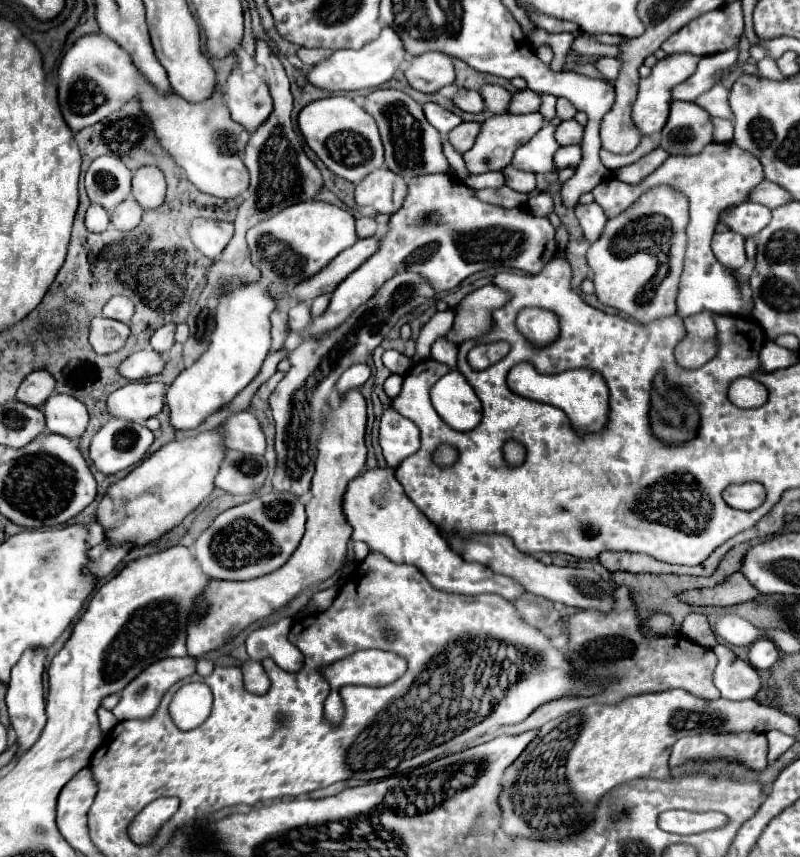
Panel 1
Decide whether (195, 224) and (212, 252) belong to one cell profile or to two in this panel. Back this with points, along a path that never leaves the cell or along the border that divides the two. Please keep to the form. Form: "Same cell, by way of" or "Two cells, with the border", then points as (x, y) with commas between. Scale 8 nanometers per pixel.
Same cell, by way of (202, 238)

